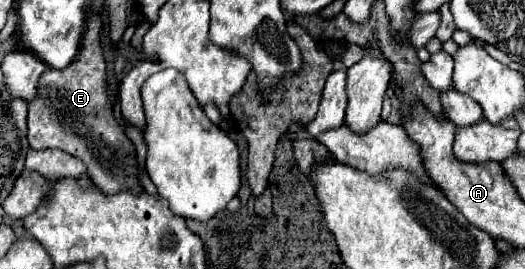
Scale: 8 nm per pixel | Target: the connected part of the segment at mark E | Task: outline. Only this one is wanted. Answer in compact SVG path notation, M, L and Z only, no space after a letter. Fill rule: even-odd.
M90 16L80 54L64 70L46 68L42 74L38 96L28 104L28 144L34 150L60 148L74 154L86 164L94 186L104 194L128 190L138 194L144 192L144 188L136 170L136 148L112 116L112 106L106 94L106 64L98 38L100 28L100 18Z

